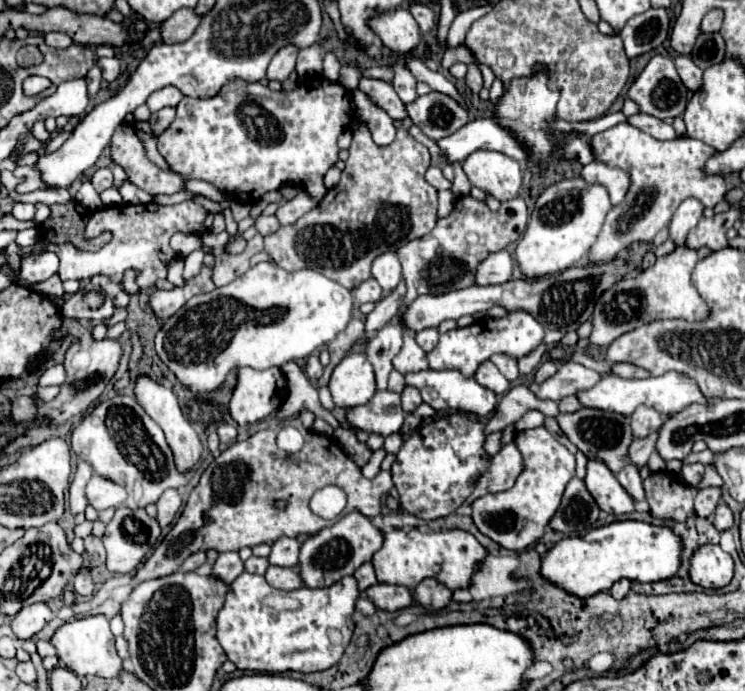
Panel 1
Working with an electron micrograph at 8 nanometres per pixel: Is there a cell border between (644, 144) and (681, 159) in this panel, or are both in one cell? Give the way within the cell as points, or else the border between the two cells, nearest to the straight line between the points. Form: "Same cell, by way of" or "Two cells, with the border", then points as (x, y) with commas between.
Same cell, by way of (662, 154)

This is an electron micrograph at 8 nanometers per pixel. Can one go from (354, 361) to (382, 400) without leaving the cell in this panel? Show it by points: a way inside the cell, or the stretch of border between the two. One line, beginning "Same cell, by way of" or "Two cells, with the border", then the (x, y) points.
Two cells, with the border (347, 410), (350, 408), (355, 408), (357, 407), (357, 405), (367, 404), (371, 400), (371, 397), (373, 397), (373, 395), (378, 390)

